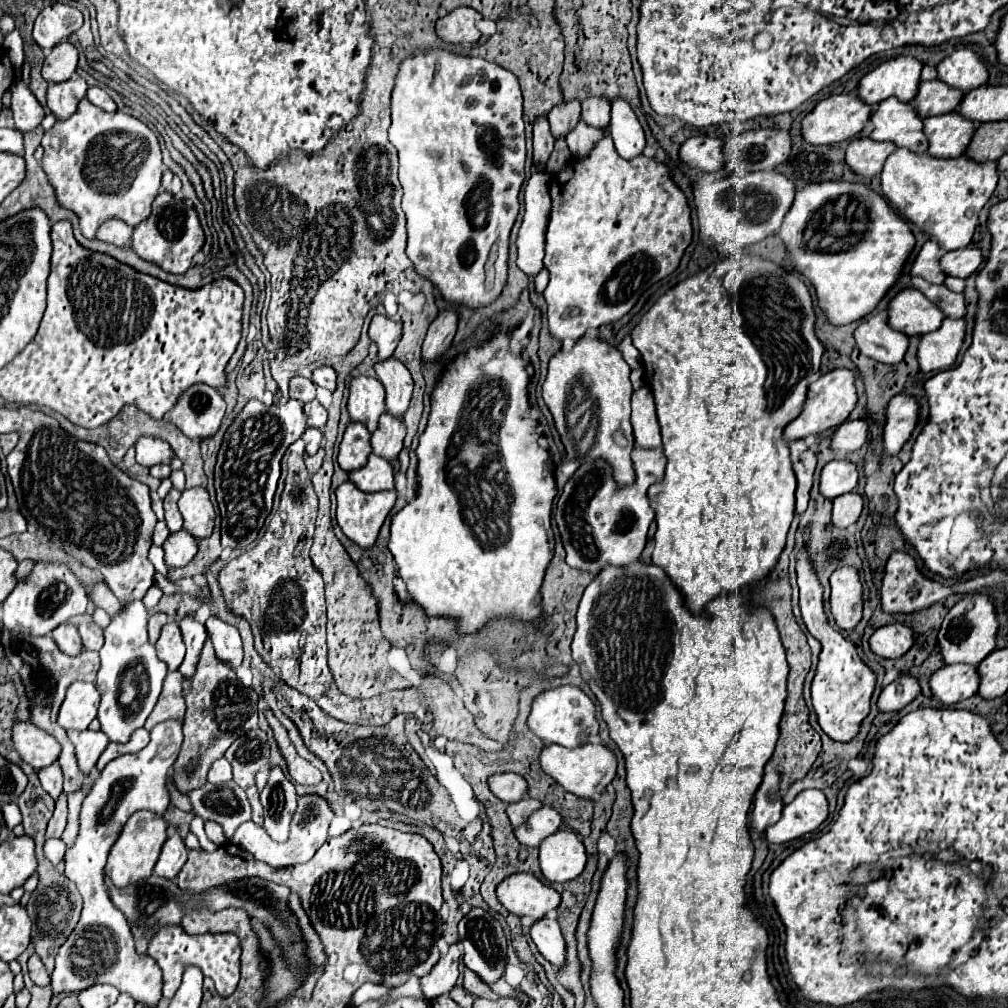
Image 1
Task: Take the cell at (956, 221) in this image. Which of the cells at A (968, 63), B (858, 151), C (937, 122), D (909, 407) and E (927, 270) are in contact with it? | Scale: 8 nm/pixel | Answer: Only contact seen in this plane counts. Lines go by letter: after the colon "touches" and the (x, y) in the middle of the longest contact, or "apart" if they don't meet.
A: apart
B: touches (885, 162)
C: touches (943, 157)
D: apart
E: touches (937, 243)

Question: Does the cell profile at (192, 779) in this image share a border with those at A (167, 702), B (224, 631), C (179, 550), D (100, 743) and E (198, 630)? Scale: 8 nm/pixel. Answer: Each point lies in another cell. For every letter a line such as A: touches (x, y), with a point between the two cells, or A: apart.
A: touches (183, 699)
B: touches (217, 654)
C: apart
D: apart
E: touches (197, 659)

